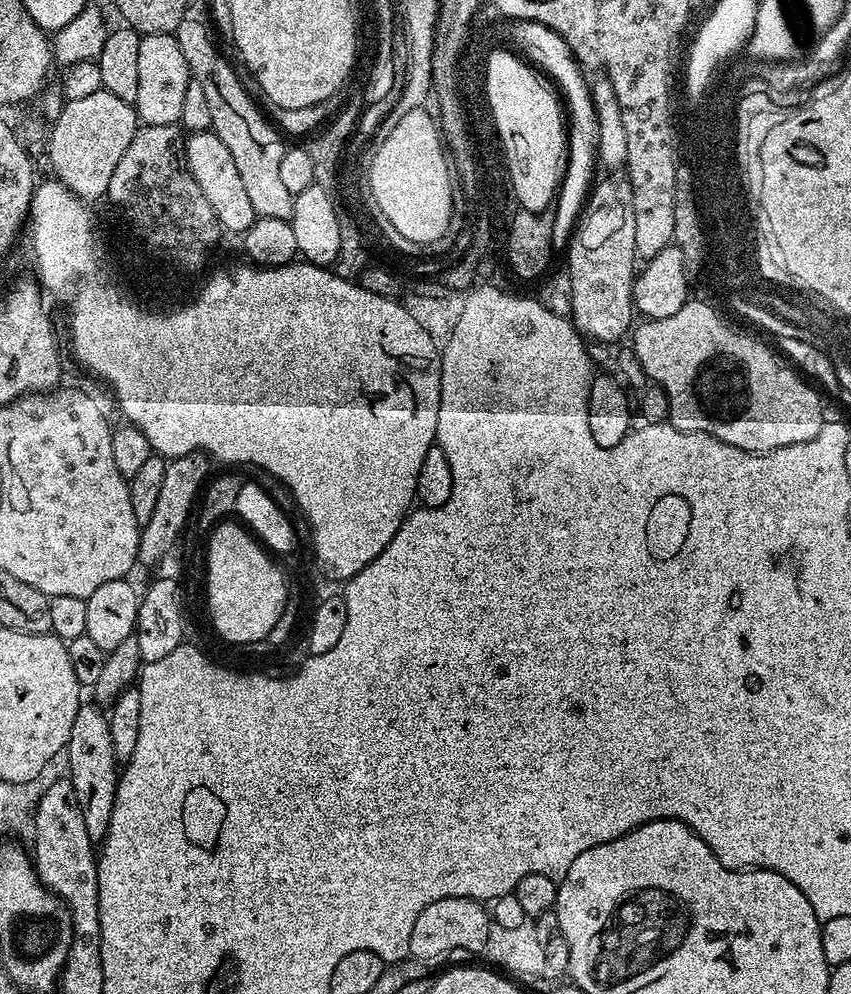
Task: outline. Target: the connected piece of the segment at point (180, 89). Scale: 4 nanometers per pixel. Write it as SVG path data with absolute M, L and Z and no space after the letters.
M141 35L138 46L138 98L135 110L141 125L179 125L182 118L182 98L190 79L188 63L182 58L182 46L178 46L175 35Z

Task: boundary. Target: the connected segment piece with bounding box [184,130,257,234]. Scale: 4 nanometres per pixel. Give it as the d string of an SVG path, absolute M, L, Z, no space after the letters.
M211 130L191 133L184 142L184 161L188 163L188 173L194 178L194 182L198 182L202 194L206 194L206 202L210 202L221 229L228 231L229 228L230 231L236 232L236 234L243 234L256 221L257 214L254 206L250 203L249 196L246 195L242 177L238 175L238 166L234 166L234 157L230 155L230 150L226 150L222 138L218 138L216 133Z

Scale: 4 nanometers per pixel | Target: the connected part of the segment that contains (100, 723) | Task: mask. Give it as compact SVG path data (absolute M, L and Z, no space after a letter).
M81 703L78 714L74 714L74 726L70 730L66 757L68 756L67 775L74 786L74 795L78 798L78 810L82 810L82 818L86 821L86 834L92 843L98 844L108 833L120 772L114 754L114 742L110 742L110 726L105 709L92 704Z

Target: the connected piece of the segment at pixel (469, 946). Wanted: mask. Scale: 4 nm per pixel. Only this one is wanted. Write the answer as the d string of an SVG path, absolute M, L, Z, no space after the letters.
M442 898L438 902L430 902L422 914L418 914L418 922L414 922L414 930L410 933L408 955L413 960L433 962L439 956L448 956L451 952L483 953L486 946L490 912L481 901L470 898Z

